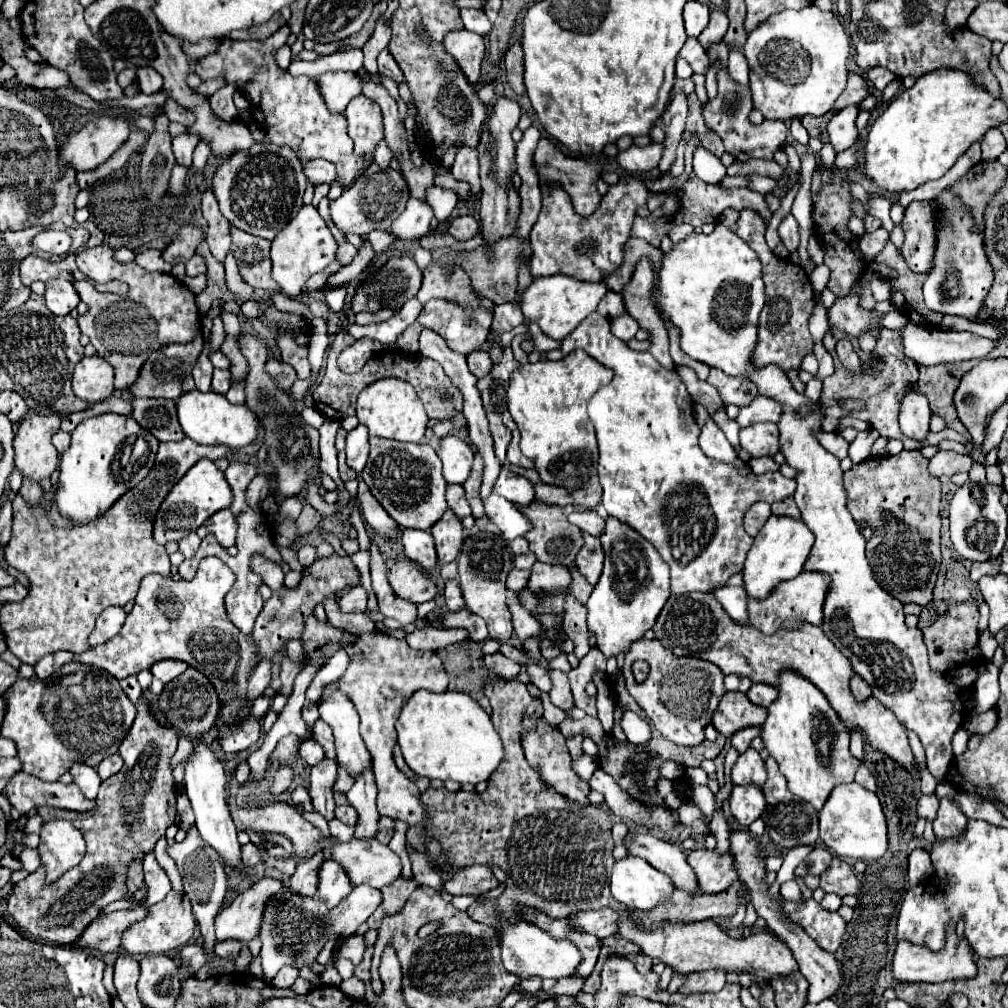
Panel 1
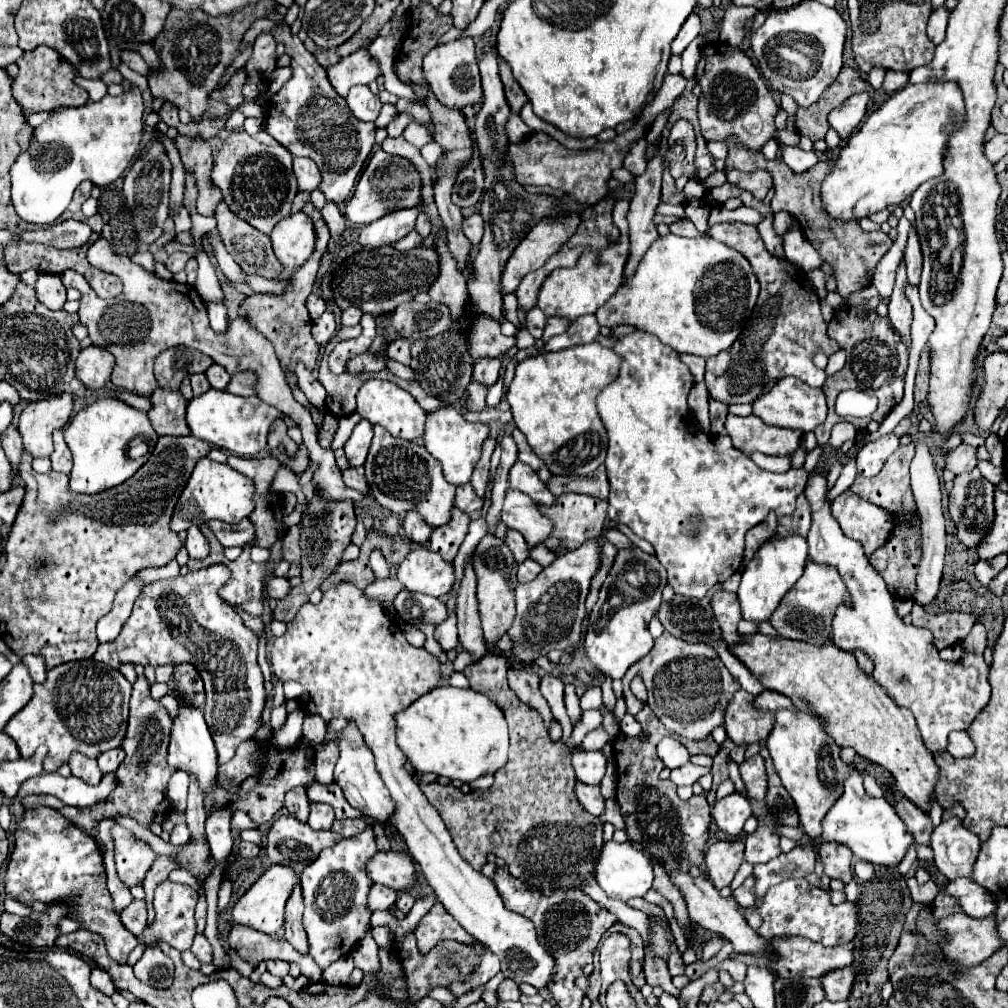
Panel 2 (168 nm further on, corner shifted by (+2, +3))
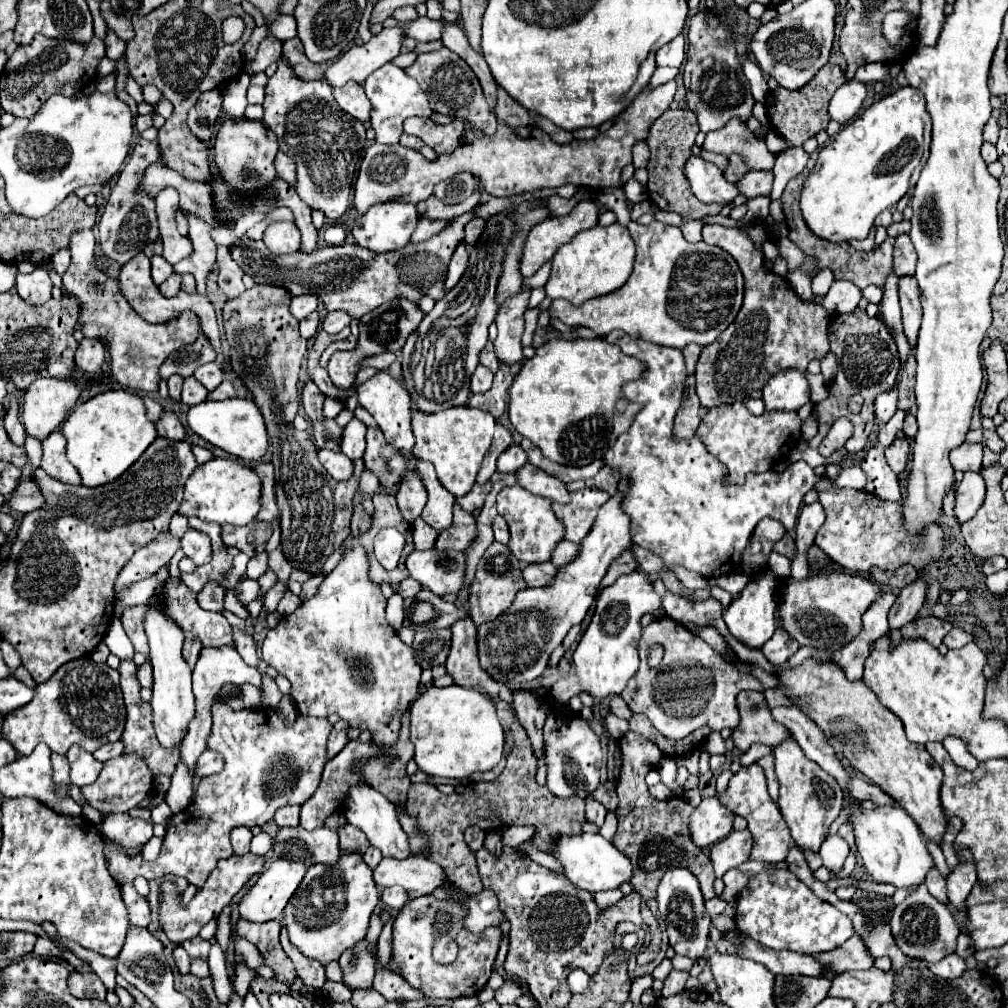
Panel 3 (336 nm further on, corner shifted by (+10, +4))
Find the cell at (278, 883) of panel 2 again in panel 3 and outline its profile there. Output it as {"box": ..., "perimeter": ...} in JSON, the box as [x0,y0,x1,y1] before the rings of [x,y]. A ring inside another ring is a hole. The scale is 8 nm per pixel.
{"box":[238,859,308,921],"perimeter":[[[274,859],[266,873],[260,875],[258,883],[242,897],[238,911],[246,921],[272,921],[280,919],[288,899],[302,883],[308,867],[286,859]]]}

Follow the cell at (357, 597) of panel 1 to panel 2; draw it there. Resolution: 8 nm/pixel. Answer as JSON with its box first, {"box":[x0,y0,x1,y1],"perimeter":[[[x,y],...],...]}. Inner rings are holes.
{"box":[364,576,404,600],"perimeter":[[[388,576],[388,578],[374,578],[374,582],[370,582],[366,588],[364,588],[364,596],[368,596],[370,600],[392,600],[396,596],[396,592],[400,592],[404,586],[394,578],[394,576]]]}

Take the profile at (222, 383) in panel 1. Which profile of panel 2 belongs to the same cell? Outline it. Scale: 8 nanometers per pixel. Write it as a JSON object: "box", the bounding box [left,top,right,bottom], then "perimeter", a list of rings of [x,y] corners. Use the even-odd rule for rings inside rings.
{"box":[206,364,230,390],"perimeter":[[[212,364],[208,370],[206,370],[206,376],[210,380],[210,386],[212,388],[218,388],[218,390],[224,390],[230,382],[230,374],[226,372],[226,368],[222,368],[220,364]]]}

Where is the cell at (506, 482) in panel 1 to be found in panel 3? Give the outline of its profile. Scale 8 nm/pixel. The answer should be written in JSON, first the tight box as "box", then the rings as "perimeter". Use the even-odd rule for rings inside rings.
{"box":[516,465,568,503],"perimeter":[[[524,465],[522,469],[516,471],[518,475],[518,485],[522,485],[524,489],[528,489],[530,493],[548,497],[552,501],[560,501],[560,503],[568,503],[568,489],[566,483],[562,483],[560,479],[540,471],[538,467],[532,465]]]}

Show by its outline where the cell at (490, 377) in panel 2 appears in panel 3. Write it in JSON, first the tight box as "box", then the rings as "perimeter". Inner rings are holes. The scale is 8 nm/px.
{"box":[472,365,492,393],"perimeter":[[[478,365],[478,369],[474,371],[474,375],[472,375],[472,393],[484,393],[484,391],[488,391],[490,387],[492,387],[492,371],[488,371],[486,367],[482,367],[482,365]]]}

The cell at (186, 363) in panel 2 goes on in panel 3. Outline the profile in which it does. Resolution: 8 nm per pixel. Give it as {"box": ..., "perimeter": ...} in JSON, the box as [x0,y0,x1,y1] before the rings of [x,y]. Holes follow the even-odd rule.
{"box":[160,333,216,379],"perimeter":[[[202,333],[194,343],[180,347],[166,359],[166,363],[160,367],[160,377],[168,379],[172,375],[180,375],[186,379],[196,371],[196,367],[210,363],[214,359],[216,359],[216,351],[210,339]]]}

